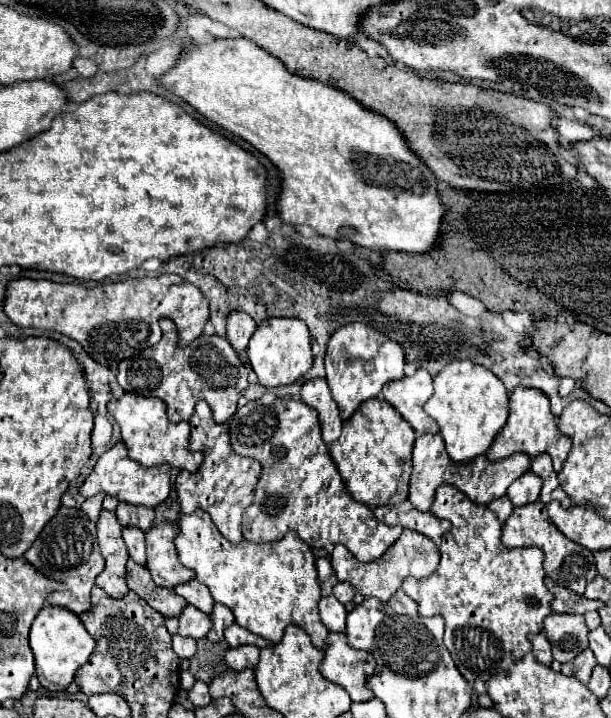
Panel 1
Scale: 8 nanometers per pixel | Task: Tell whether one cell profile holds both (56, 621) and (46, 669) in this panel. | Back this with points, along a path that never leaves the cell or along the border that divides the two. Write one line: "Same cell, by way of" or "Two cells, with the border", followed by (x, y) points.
Same cell, by way of (59, 645)

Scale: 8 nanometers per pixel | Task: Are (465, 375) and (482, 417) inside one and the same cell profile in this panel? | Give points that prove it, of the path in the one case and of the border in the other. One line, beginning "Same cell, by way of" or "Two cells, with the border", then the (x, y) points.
Same cell, by way of (475, 391)

